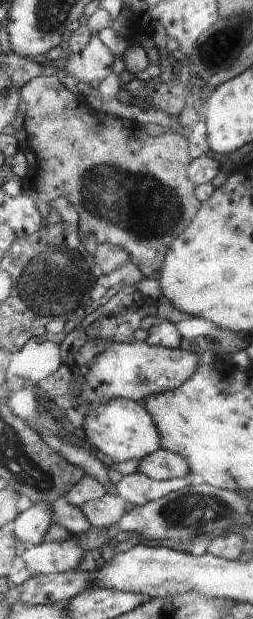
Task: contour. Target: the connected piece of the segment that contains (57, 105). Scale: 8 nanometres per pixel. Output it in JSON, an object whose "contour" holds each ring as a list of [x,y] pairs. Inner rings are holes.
{"contour":[[[57,74],[52,76],[39,76],[33,78],[29,83],[26,83],[20,90],[20,102],[18,105],[19,113],[17,126],[19,131],[16,133],[18,140],[18,149],[24,152],[27,163],[28,171],[27,175],[22,179],[23,189],[25,193],[35,202],[40,215],[45,219],[50,211],[50,203],[58,197],[65,196],[69,198],[69,201],[74,205],[75,209],[80,215],[78,221],[78,230],[81,233],[81,239],[85,242],[87,239],[96,239],[97,244],[110,243],[121,247],[127,251],[132,261],[138,265],[141,271],[145,274],[145,277],[150,273],[158,273],[162,269],[163,263],[165,263],[166,253],[170,249],[170,245],[175,239],[183,232],[186,231],[186,227],[194,219],[198,213],[198,209],[201,207],[201,202],[198,200],[197,194],[194,192],[196,186],[190,180],[187,175],[186,169],[190,164],[192,158],[188,152],[188,141],[175,132],[174,128],[162,129],[155,135],[147,131],[146,127],[142,124],[135,123],[130,120],[124,120],[117,116],[107,115],[103,111],[91,112],[89,109],[89,103],[87,103],[87,97],[83,94],[73,94],[65,87]]]}

